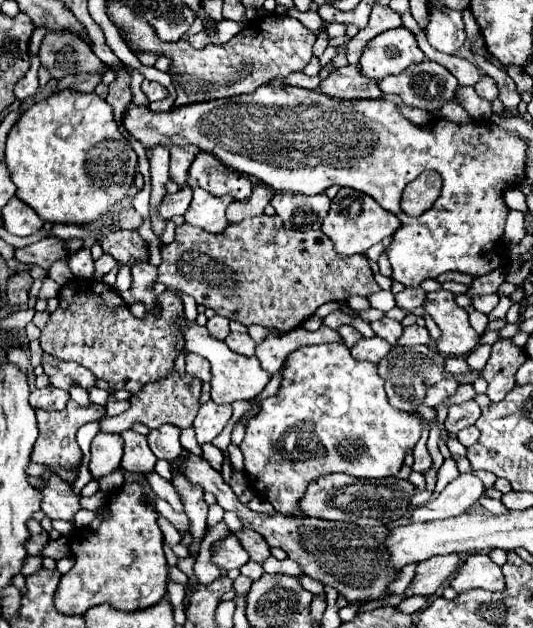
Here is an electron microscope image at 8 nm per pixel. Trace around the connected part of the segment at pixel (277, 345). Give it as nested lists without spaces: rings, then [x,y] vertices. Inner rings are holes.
[[[299,326],[293,332],[283,334],[283,336],[269,334],[261,344],[257,344],[255,356],[259,358],[263,370],[267,370],[269,374],[275,374],[283,366],[285,356],[291,354],[291,350],[297,350],[299,346],[323,344],[323,342],[341,342],[341,338],[335,330],[327,326],[321,326],[315,332],[309,332],[303,326]]]

